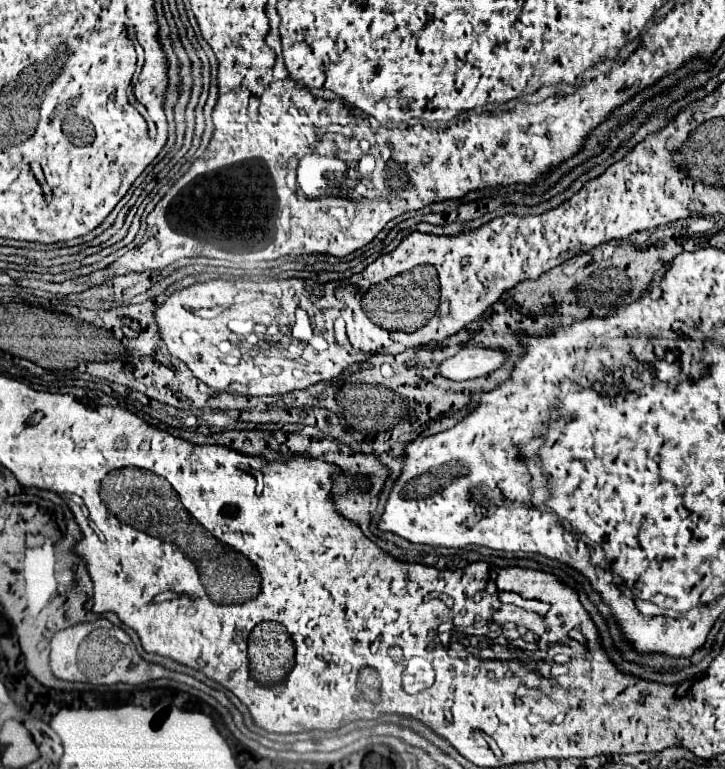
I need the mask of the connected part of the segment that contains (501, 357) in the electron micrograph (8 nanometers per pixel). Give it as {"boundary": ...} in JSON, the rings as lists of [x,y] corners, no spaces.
{"boundary":[[[469,347],[461,349],[455,357],[441,363],[439,373],[453,381],[465,381],[489,375],[497,371],[507,361],[507,353],[501,349],[483,349],[483,347]]]}

